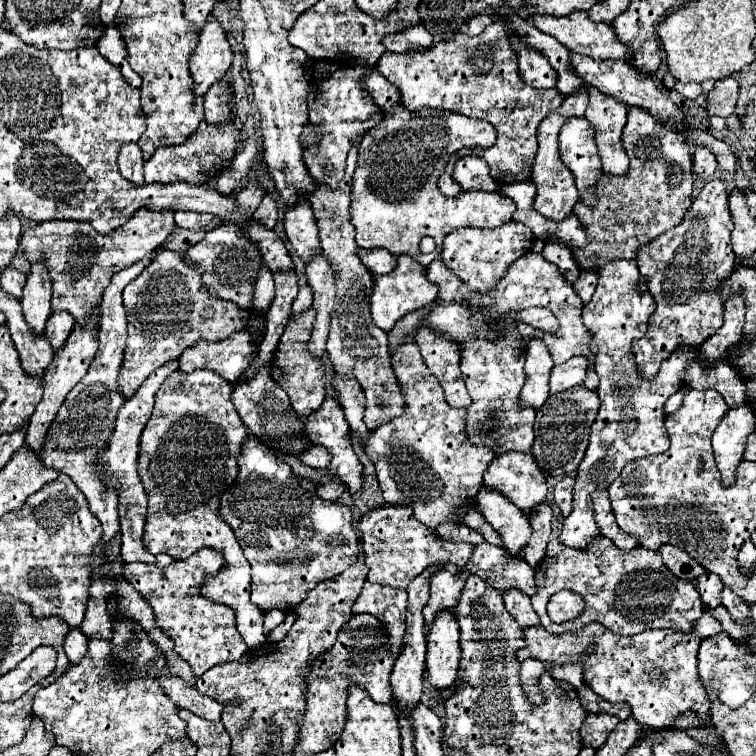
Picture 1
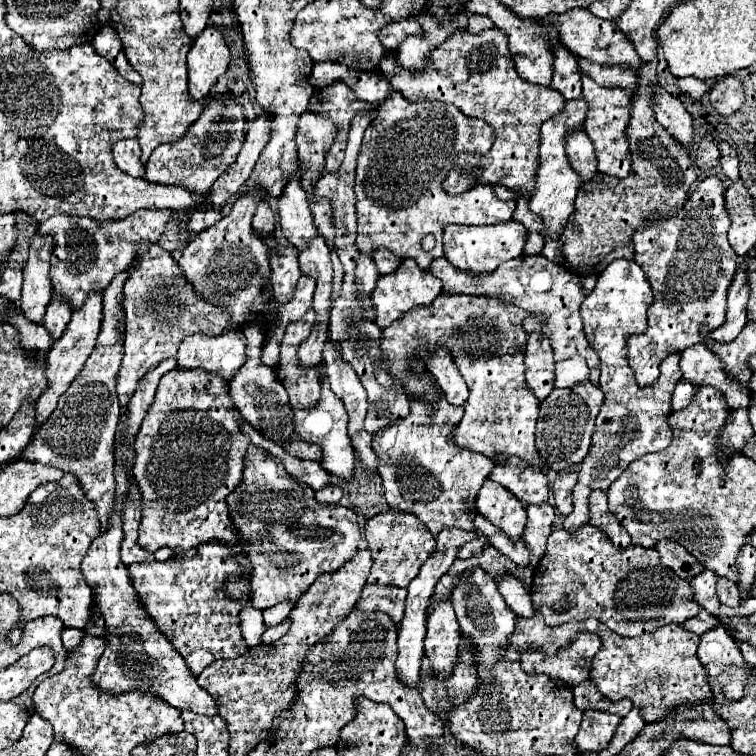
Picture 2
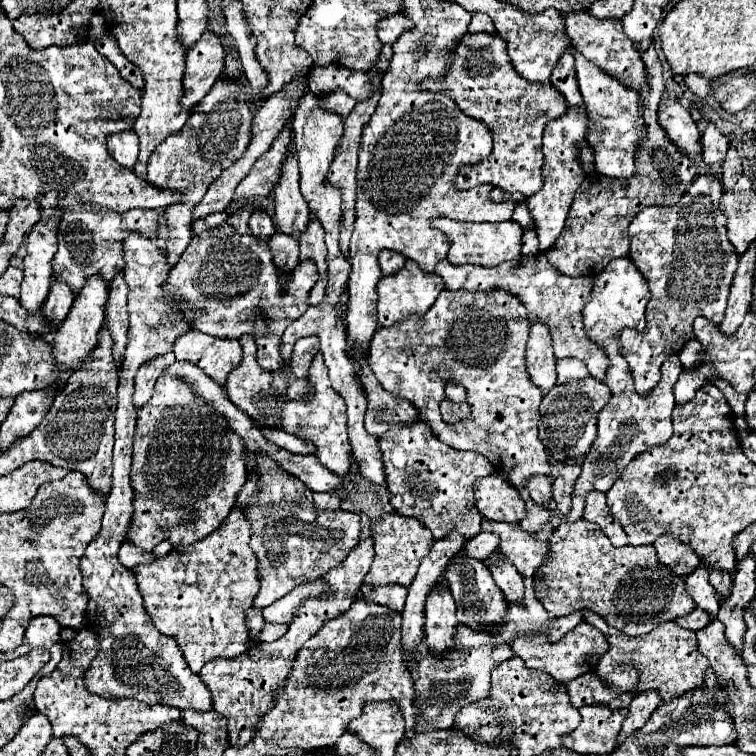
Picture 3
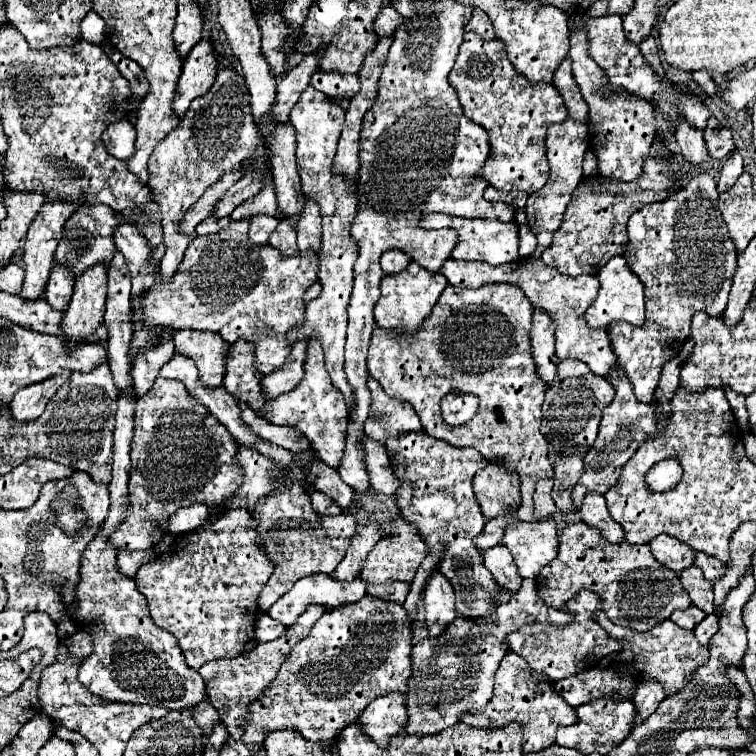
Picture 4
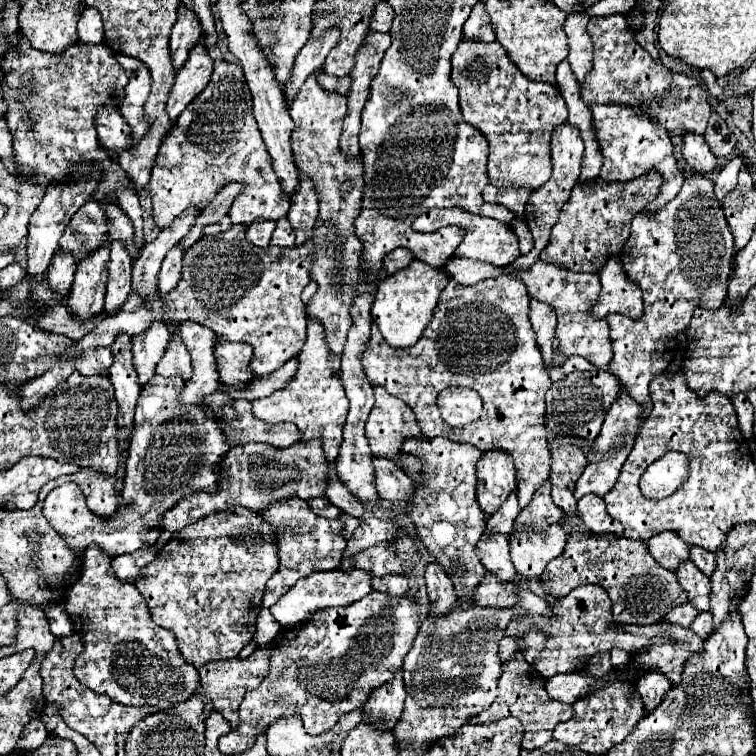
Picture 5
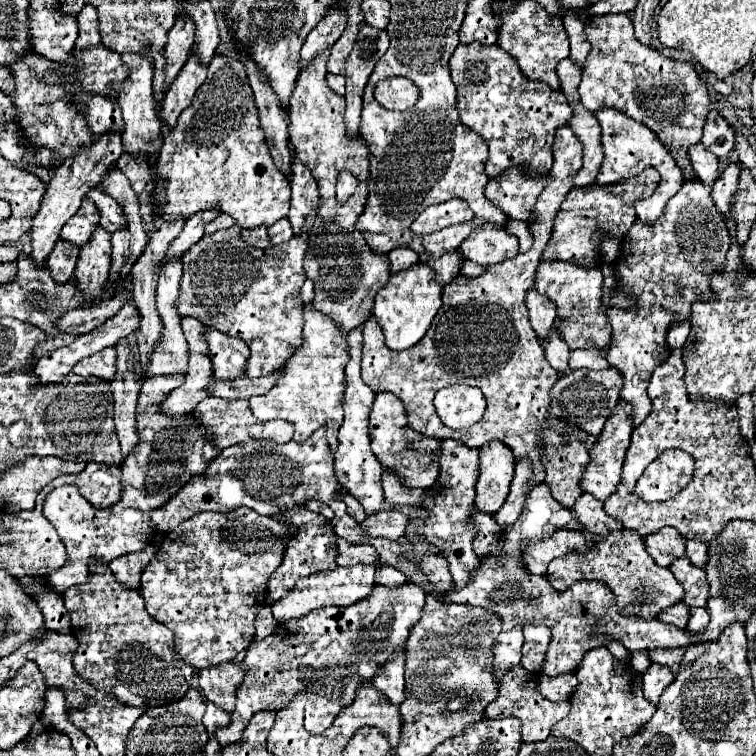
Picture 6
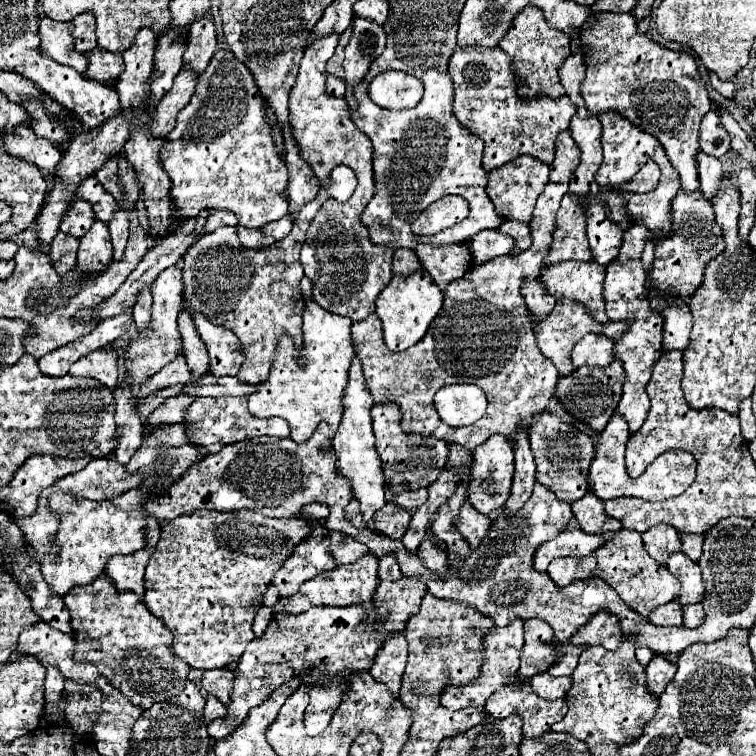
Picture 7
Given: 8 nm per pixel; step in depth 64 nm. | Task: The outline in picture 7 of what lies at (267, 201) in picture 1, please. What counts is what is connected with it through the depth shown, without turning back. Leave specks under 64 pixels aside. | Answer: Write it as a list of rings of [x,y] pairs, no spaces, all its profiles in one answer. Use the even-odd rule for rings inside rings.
[[[236,226],[238,230],[238,238],[242,242],[242,246],[246,248],[262,248],[262,244],[270,244],[272,238],[260,234],[258,230],[252,230],[252,228],[244,228],[244,226]]]

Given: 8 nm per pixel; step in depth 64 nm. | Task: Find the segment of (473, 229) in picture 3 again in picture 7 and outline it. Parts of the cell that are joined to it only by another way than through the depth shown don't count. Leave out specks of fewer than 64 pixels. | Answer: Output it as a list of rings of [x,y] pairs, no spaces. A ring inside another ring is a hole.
[[[444,196],[432,202],[412,224],[416,234],[436,234],[442,224],[458,224],[468,216],[468,202],[460,196]],[[484,230],[484,232],[478,232],[472,240],[468,240],[468,246],[472,248],[474,262],[482,264],[494,256],[510,254],[514,240],[510,236],[500,234],[498,230]]]

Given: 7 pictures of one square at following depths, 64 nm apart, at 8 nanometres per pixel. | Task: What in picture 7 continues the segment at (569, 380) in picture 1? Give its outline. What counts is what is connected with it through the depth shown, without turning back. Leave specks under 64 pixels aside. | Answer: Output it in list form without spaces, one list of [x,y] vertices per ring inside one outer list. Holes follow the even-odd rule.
[[[586,334],[572,350],[572,364],[578,366],[606,366],[614,360],[614,344],[604,334]]]

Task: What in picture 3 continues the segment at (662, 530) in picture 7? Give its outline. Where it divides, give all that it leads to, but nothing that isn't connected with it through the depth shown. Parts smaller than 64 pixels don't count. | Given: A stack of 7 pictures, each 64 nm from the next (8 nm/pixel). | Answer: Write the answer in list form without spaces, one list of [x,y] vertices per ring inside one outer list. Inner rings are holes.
[[[658,536],[652,546],[656,548],[658,560],[672,568],[672,572],[676,572],[678,576],[686,576],[700,566],[700,558],[696,556],[696,552],[674,536]]]

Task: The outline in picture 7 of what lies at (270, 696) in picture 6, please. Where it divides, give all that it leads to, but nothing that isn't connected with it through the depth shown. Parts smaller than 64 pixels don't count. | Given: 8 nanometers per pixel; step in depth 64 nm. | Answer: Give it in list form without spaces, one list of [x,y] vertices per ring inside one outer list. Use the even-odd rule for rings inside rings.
[[[402,576],[396,582],[380,582],[374,592],[374,610],[372,614],[364,614],[360,606],[348,608],[334,608],[334,606],[316,606],[302,614],[286,614],[274,612],[266,632],[260,638],[254,638],[244,654],[240,656],[240,664],[234,668],[234,688],[230,694],[228,712],[224,718],[216,718],[208,724],[210,738],[218,740],[220,736],[228,736],[240,720],[248,714],[250,708],[260,704],[272,690],[280,684],[290,680],[294,674],[312,668],[322,676],[306,676],[304,684],[310,686],[310,704],[306,708],[306,732],[310,736],[318,736],[330,724],[334,710],[338,708],[338,684],[340,684],[340,670],[356,672],[356,670],[370,670],[372,656],[380,644],[390,636],[394,630],[404,630],[408,616],[416,612],[422,596],[426,594],[426,584],[420,578]]]

